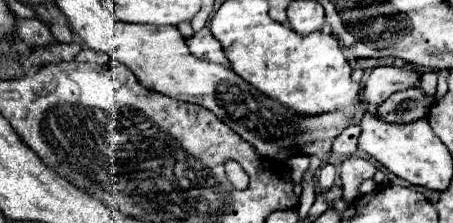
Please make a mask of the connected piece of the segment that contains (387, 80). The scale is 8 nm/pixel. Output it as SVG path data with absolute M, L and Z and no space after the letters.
M376 67L366 85L360 93L360 111L358 113L370 113L376 111L380 103L384 103L394 91L402 91L408 87L420 89L420 77L416 73L416 67L400 69L400 67Z

